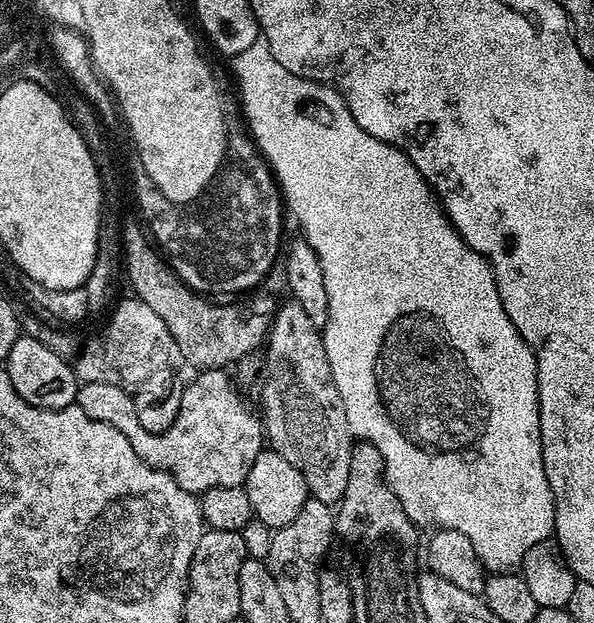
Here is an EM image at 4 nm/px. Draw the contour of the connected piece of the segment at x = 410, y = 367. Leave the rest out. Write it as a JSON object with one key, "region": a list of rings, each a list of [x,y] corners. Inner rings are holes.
{"region":[[[257,39],[254,43],[250,43],[250,47],[246,47],[246,51],[239,53],[234,59],[236,65],[236,81],[240,84],[240,101],[244,104],[242,108],[242,117],[246,122],[247,128],[250,130],[250,136],[256,142],[263,158],[268,162],[275,180],[278,182],[279,192],[282,194],[283,200],[292,208],[294,216],[300,220],[300,225],[304,228],[302,233],[303,240],[308,242],[310,247],[314,247],[314,251],[318,255],[318,259],[322,263],[322,275],[326,279],[326,295],[328,296],[328,322],[322,331],[324,346],[326,347],[326,359],[330,359],[330,371],[334,383],[338,387],[338,395],[342,395],[342,403],[346,407],[346,419],[350,426],[351,432],[357,438],[370,442],[374,447],[378,447],[378,451],[384,460],[384,477],[388,480],[388,485],[394,491],[394,495],[406,507],[412,507],[416,497],[421,497],[424,500],[424,505],[428,509],[432,509],[434,516],[440,520],[439,524],[445,529],[457,529],[462,535],[466,535],[466,539],[470,539],[470,543],[474,547],[476,557],[483,563],[485,570],[495,571],[498,573],[506,573],[515,570],[517,567],[524,564],[524,557],[535,544],[540,544],[543,541],[549,540],[553,536],[556,528],[556,500],[552,498],[550,491],[550,483],[546,479],[546,471],[542,463],[542,439],[540,438],[540,408],[538,407],[538,375],[536,374],[536,351],[531,349],[524,342],[522,335],[514,327],[514,323],[510,319],[510,315],[506,315],[506,311],[502,307],[502,299],[498,295],[498,287],[496,280],[492,274],[492,266],[488,264],[488,258],[483,257],[481,253],[474,252],[460,237],[459,231],[452,226],[447,213],[444,212],[443,204],[438,200],[437,194],[434,192],[428,180],[420,174],[418,167],[414,167],[414,163],[410,160],[401,149],[394,148],[390,143],[386,143],[382,139],[374,139],[374,135],[370,135],[366,131],[362,131],[362,127],[358,127],[358,123],[354,119],[354,115],[350,115],[350,111],[346,107],[344,100],[340,98],[340,94],[330,85],[325,85],[318,81],[311,81],[305,77],[294,75],[294,71],[286,71],[286,67],[282,67],[282,63],[278,63],[278,59],[274,59],[274,55],[270,51],[268,42],[263,39]]]}

